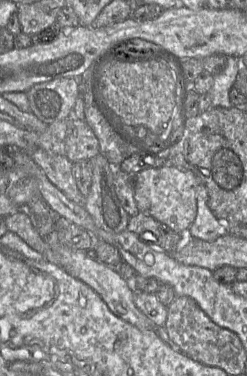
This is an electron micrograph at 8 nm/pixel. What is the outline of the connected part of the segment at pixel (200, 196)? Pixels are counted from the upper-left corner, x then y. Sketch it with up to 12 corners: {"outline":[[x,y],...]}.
{"outline":[[197,189],[197,214],[186,236],[214,241],[229,233]]}

